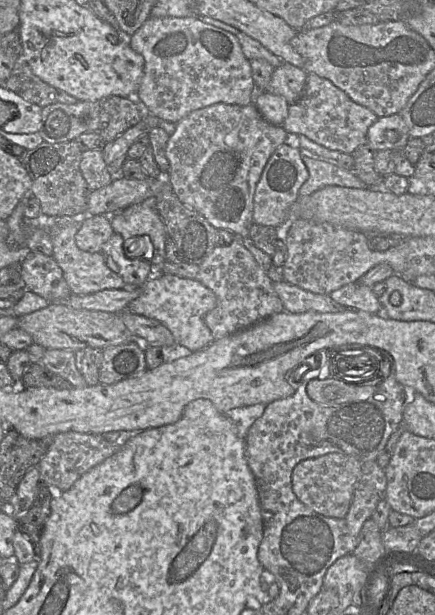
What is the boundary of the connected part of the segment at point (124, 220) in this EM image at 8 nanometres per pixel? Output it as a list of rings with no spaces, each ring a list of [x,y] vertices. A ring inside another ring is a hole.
[[[152,201],[131,205],[115,214],[109,215],[114,232],[124,240],[123,251],[128,258],[138,258],[149,262],[154,269],[166,261],[165,242],[167,232],[161,217]],[[141,236],[145,239],[145,252],[140,257],[126,249],[126,240]]]

